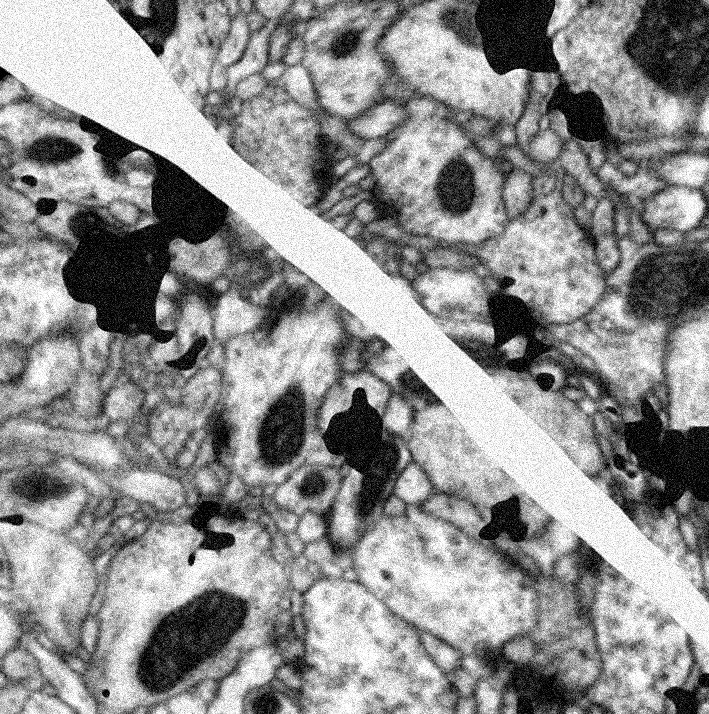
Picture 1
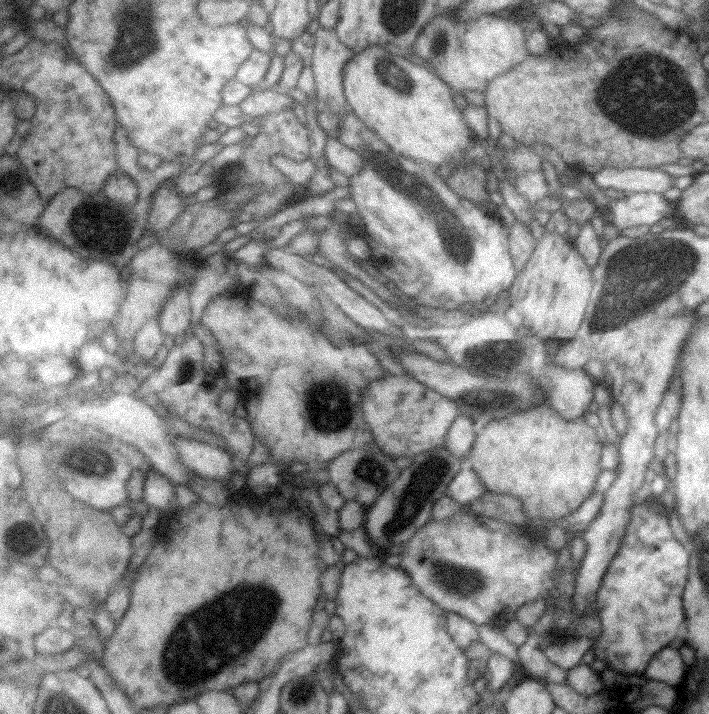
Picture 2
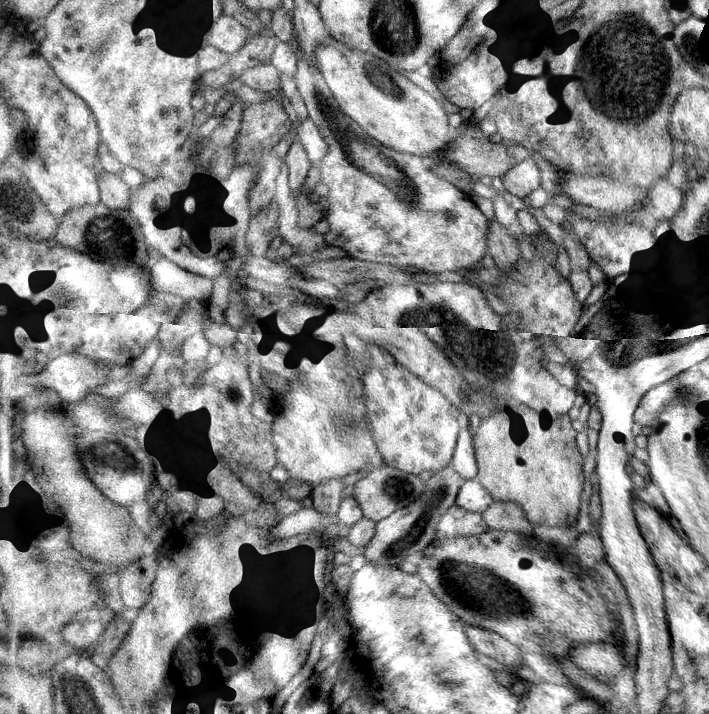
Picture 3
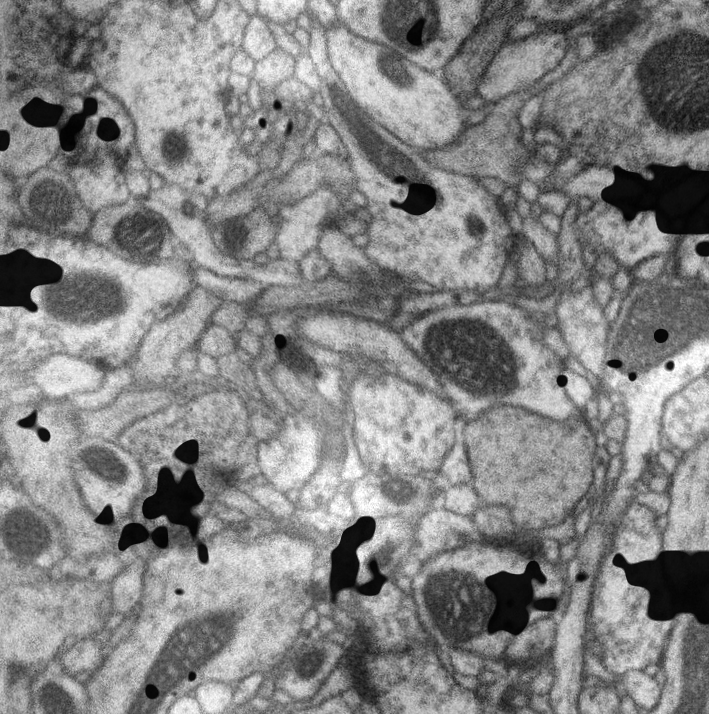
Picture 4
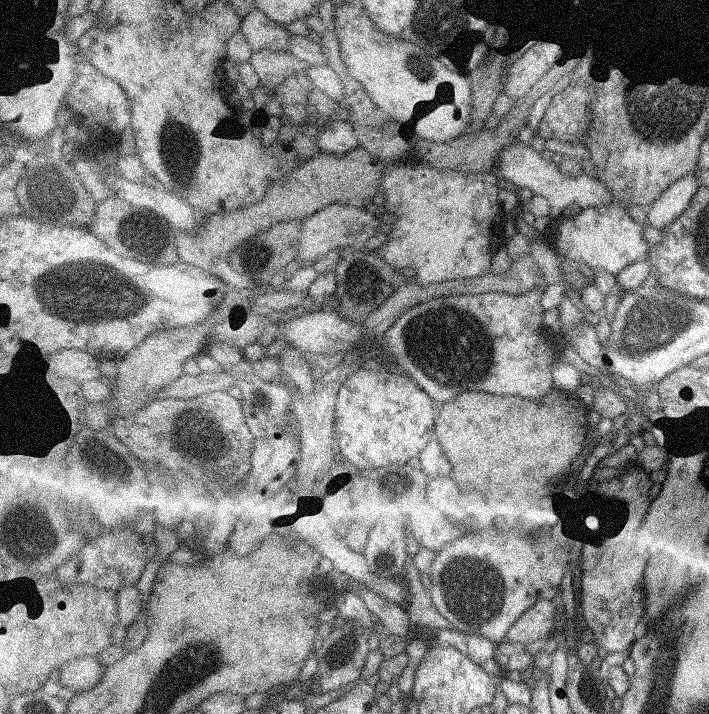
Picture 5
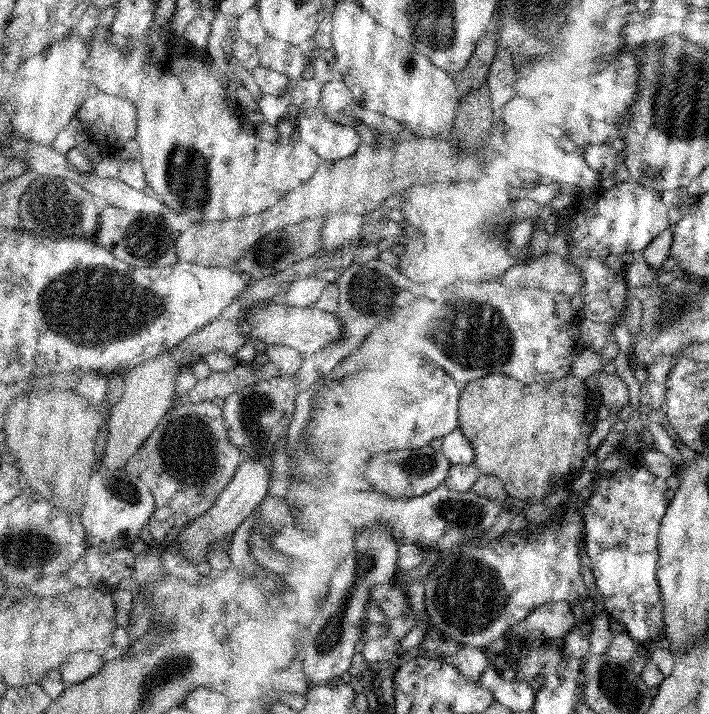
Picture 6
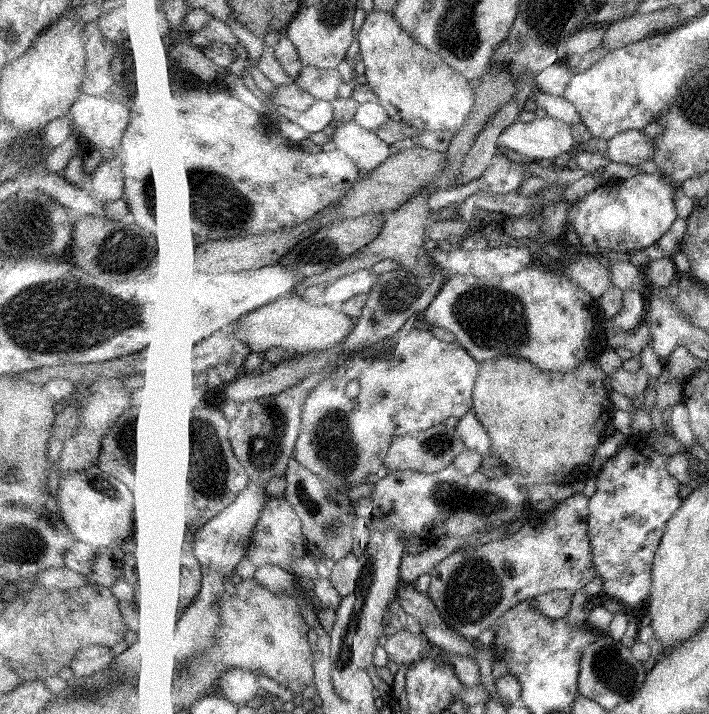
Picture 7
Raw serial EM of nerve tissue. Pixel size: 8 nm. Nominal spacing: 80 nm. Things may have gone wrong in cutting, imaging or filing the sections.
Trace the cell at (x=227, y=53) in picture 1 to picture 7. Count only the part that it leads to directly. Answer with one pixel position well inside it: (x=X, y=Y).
(x=324, y=85)

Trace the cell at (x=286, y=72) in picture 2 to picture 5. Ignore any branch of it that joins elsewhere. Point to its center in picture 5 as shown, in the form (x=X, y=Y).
(x=273, y=67)

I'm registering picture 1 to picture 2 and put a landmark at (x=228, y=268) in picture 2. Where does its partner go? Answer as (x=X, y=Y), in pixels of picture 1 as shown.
(x=255, y=306)

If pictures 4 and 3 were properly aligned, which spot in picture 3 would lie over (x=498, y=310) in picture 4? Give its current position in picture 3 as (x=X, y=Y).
(x=476, y=295)

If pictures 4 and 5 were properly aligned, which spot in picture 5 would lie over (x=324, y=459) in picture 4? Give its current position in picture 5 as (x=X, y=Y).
(x=311, y=450)

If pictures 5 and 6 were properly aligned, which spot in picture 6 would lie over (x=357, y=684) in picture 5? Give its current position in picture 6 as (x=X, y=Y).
(x=340, y=684)

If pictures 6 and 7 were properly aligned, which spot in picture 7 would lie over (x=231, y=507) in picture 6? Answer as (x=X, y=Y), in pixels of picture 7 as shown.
(x=245, y=512)

